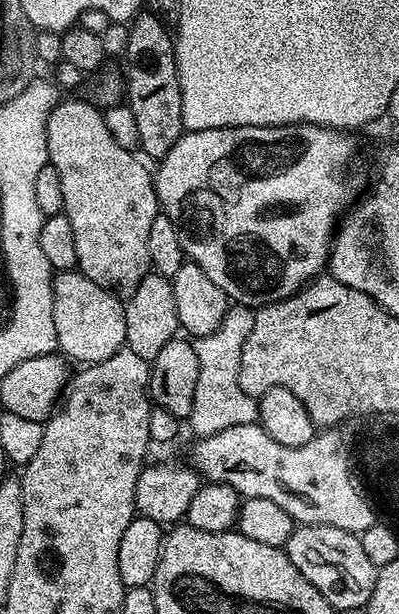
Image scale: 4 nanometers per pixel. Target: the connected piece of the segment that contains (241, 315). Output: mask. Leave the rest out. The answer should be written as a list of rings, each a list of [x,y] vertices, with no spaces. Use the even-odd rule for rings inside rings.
[[[232,304],[227,310],[221,327],[217,327],[217,331],[200,337],[194,342],[199,374],[189,424],[196,438],[225,431],[225,427],[249,425],[259,420],[258,400],[245,395],[245,391],[241,391],[239,382],[241,347],[245,347],[245,339],[249,339],[249,331],[253,331],[254,318],[255,310],[250,305]]]

